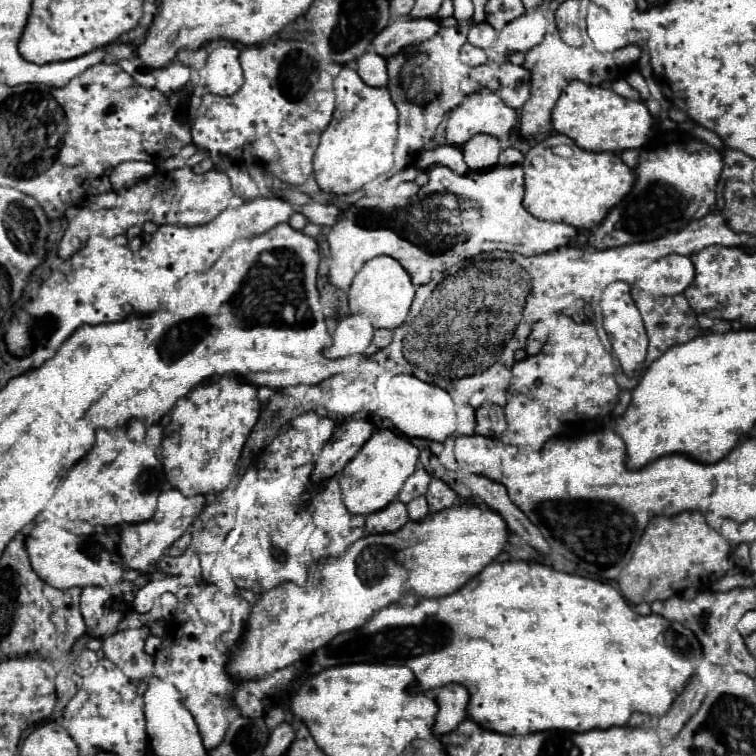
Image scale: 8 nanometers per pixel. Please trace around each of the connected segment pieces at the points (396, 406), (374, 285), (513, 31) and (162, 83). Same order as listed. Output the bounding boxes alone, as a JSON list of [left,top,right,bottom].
[[376,374,456,442],[348,256,414,328],[494,10,546,52],[156,60,190,96]]

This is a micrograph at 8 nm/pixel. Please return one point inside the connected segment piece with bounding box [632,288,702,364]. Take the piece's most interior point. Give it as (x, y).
(669, 320)

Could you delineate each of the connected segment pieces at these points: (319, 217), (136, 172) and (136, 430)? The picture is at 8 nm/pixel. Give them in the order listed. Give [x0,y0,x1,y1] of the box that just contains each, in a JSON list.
[[300,202,338,226],[112,160,156,192],[126,420,146,440]]

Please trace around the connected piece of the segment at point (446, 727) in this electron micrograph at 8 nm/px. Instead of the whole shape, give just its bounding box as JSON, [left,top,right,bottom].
[434,684,468,736]

